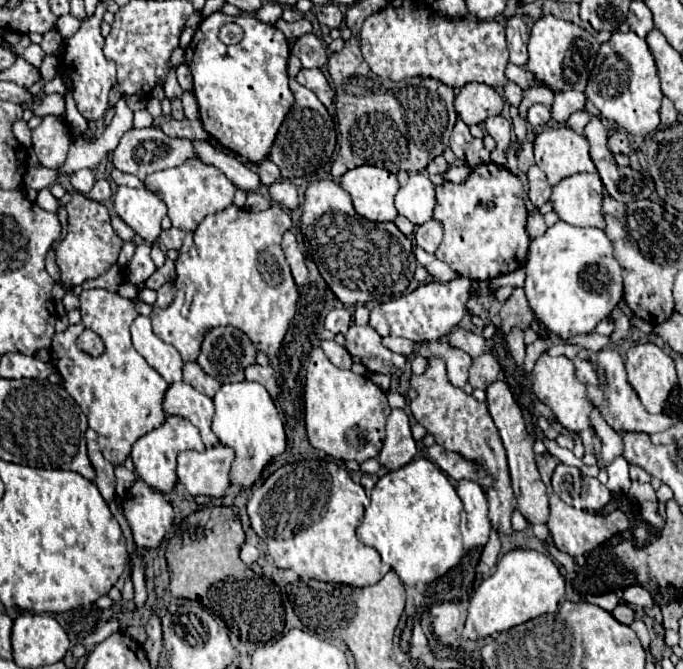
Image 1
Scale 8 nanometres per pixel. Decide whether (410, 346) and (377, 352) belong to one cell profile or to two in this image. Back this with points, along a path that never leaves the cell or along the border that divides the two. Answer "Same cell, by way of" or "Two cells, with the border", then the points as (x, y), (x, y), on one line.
Two cells, with the border (382, 338), (383, 345), (385, 345), (387, 349), (390, 349), (391, 351), (393, 351), (393, 353), (404, 355), (407, 358)

